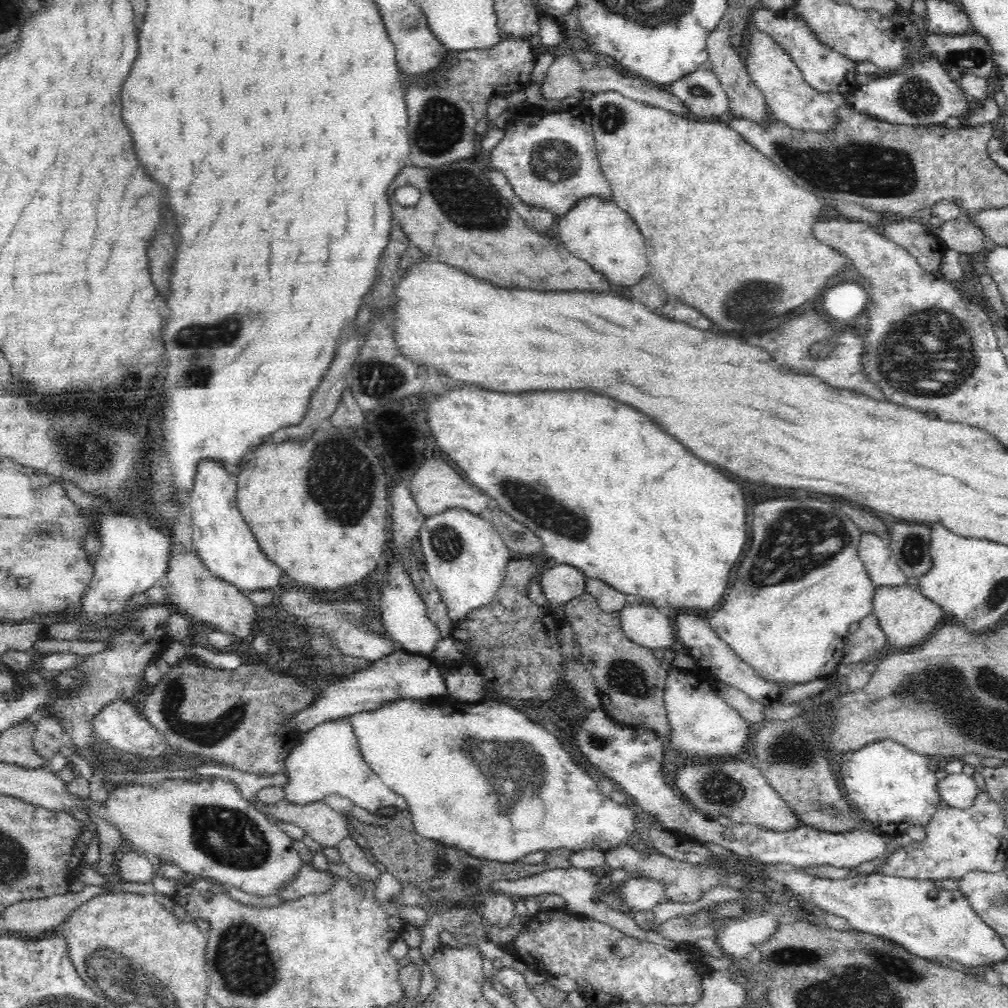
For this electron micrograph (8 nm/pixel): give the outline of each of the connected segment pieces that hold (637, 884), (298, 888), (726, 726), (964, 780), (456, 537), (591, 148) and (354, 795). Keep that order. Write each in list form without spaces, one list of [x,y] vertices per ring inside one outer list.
[[[645,876],[627,877],[616,887],[623,898],[623,908],[644,912],[653,908],[662,900],[665,900],[665,886],[659,880],[652,880]]]
[[[304,864],[298,872],[298,876],[278,890],[276,895],[281,896],[284,900],[294,900],[308,894],[320,894],[325,892],[334,884],[334,875],[327,871],[317,871],[307,864]]]
[[[674,666],[666,673],[664,701],[668,721],[672,727],[672,733],[668,736],[672,748],[688,758],[696,756],[711,759],[738,754],[748,742],[748,734],[752,730],[746,720],[718,696],[713,686],[700,681],[698,674]]]
[[[962,772],[948,774],[940,779],[937,791],[941,802],[952,808],[970,808],[980,792],[981,783],[978,776],[968,776]]]
[[[449,508],[444,512],[426,517],[419,532],[419,543],[426,571],[438,589],[442,602],[448,609],[448,616],[452,620],[464,620],[468,612],[479,609],[494,600],[506,576],[509,560],[514,555],[491,523],[490,518],[476,516],[463,508]]]
[[[522,108],[513,116],[509,116],[508,125],[504,129],[503,139],[488,153],[490,165],[493,170],[503,172],[522,202],[547,210],[555,216],[565,216],[582,198],[588,196],[612,198],[610,183],[597,159],[591,116],[587,108],[567,114],[548,111],[547,115],[539,118],[538,112],[532,110],[527,112],[526,108]]]
[[[343,717],[324,722],[302,735],[300,742],[285,761],[284,772],[288,776],[285,799],[300,806],[321,801],[330,794],[344,796],[360,808],[385,817],[392,817],[408,809],[407,801],[382,784],[382,779],[364,761],[350,718]]]

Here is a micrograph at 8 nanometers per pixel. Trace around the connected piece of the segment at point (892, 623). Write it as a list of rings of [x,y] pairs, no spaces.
[[[904,583],[900,586],[880,586],[875,588],[873,612],[880,627],[887,636],[887,642],[897,648],[920,646],[924,644],[938,622],[943,618],[943,610],[938,604],[928,600],[919,589],[918,584]]]

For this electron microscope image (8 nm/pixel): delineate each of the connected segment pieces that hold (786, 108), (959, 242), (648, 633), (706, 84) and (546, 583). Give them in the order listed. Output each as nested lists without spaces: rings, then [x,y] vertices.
[[[749,31],[748,54],[744,56],[746,70],[752,82],[765,96],[767,110],[773,120],[783,122],[795,129],[808,131],[831,131],[837,119],[835,110],[846,102],[846,95],[838,92],[822,93],[807,84],[793,58],[764,31]]]
[[[966,213],[950,222],[944,221],[942,226],[932,232],[946,248],[959,253],[971,255],[984,250],[984,248],[991,248],[984,233],[974,225],[972,216],[968,216]]]
[[[632,600],[618,613],[621,631],[628,640],[650,650],[673,648],[676,633],[670,618],[651,604]]]
[[[708,66],[668,84],[667,88],[697,118],[725,116],[729,109],[728,95]]]
[[[557,563],[552,568],[544,570],[542,578],[540,578],[540,586],[546,600],[549,602],[549,610],[556,619],[559,619],[556,614],[558,606],[565,605],[585,592],[585,577],[585,574],[579,568],[567,564]]]

